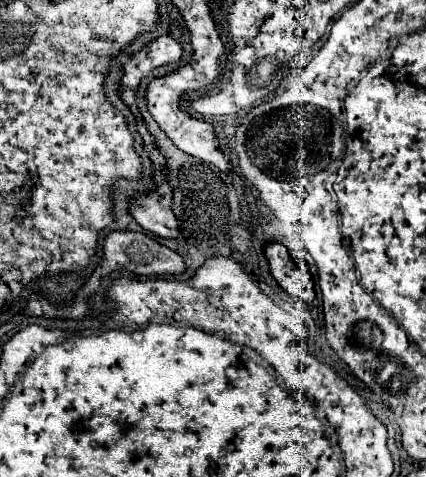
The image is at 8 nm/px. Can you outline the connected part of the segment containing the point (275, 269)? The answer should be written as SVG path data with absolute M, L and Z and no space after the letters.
M266 244L264 254L268 258L270 264L270 274L274 276L274 280L292 296L304 300L304 302L312 302L314 300L314 282L308 270L300 268L294 258L290 256L290 252L286 250L286 246L282 244Z

